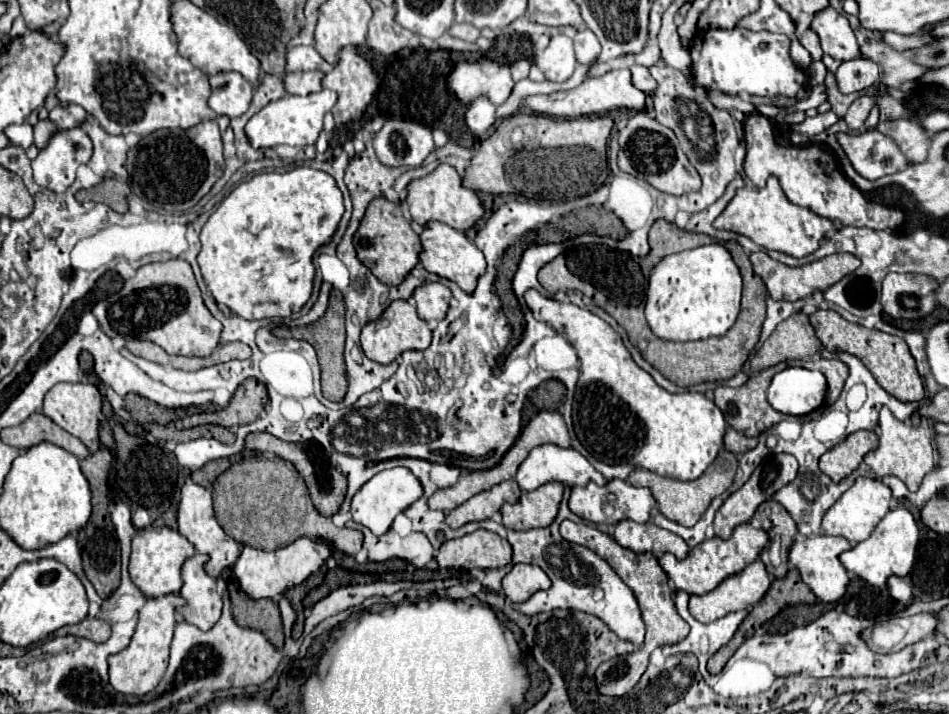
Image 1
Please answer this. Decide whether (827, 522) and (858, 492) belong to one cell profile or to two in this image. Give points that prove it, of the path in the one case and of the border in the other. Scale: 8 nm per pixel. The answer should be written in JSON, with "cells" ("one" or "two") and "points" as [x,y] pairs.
{"cells":"one","points":[[840,508]]}

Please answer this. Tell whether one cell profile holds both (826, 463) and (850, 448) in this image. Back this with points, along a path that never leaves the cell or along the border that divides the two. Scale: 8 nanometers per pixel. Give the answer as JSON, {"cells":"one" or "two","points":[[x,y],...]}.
{"cells":"one","points":[[835,458]]}

